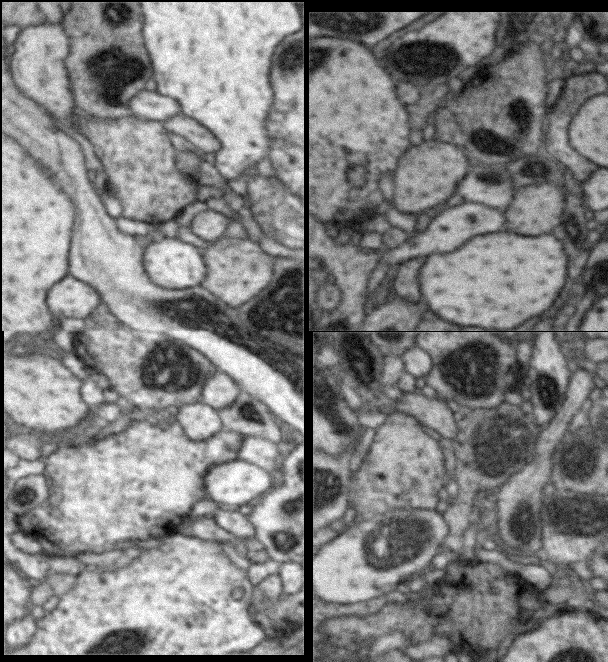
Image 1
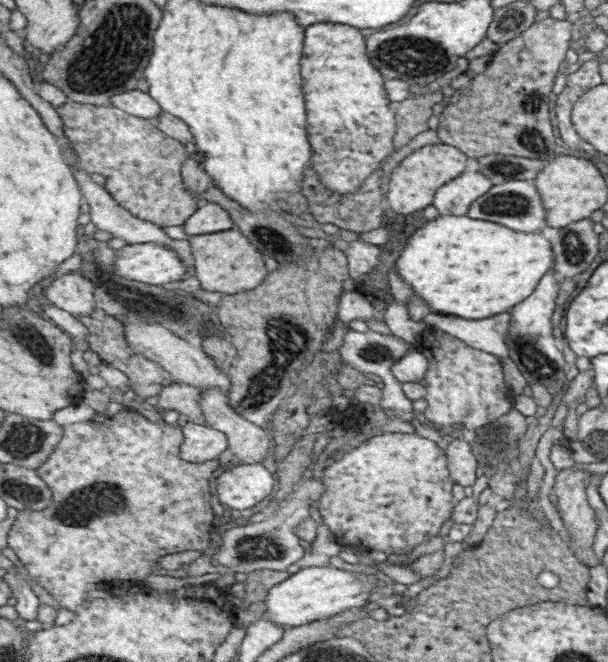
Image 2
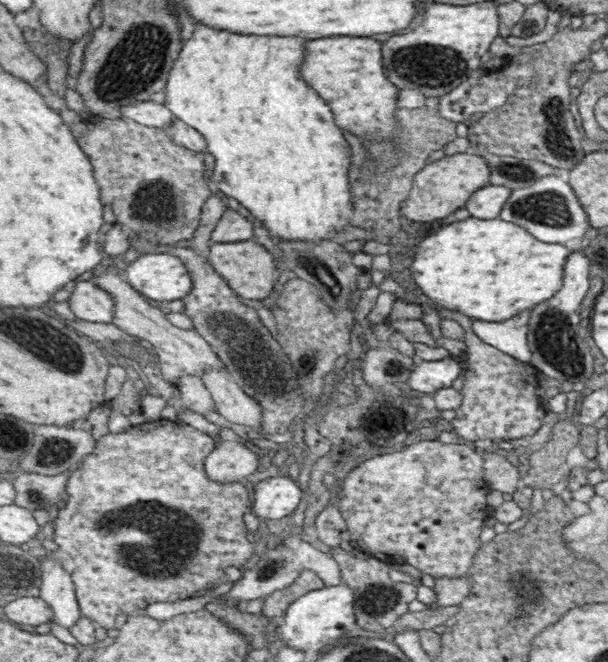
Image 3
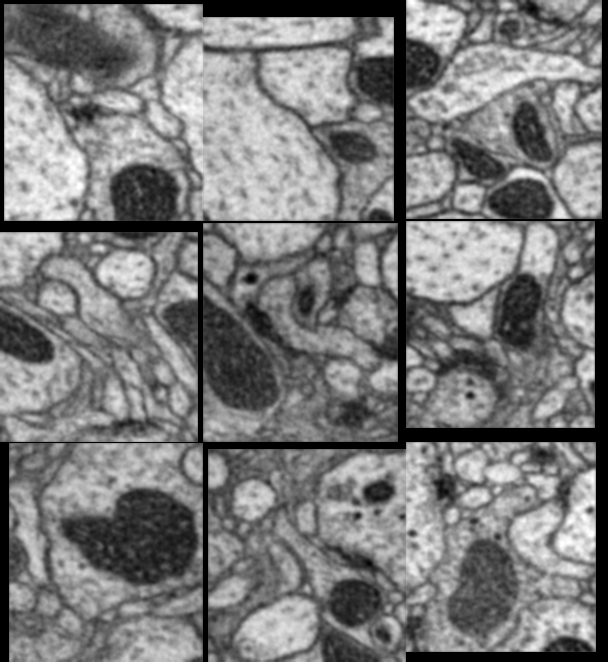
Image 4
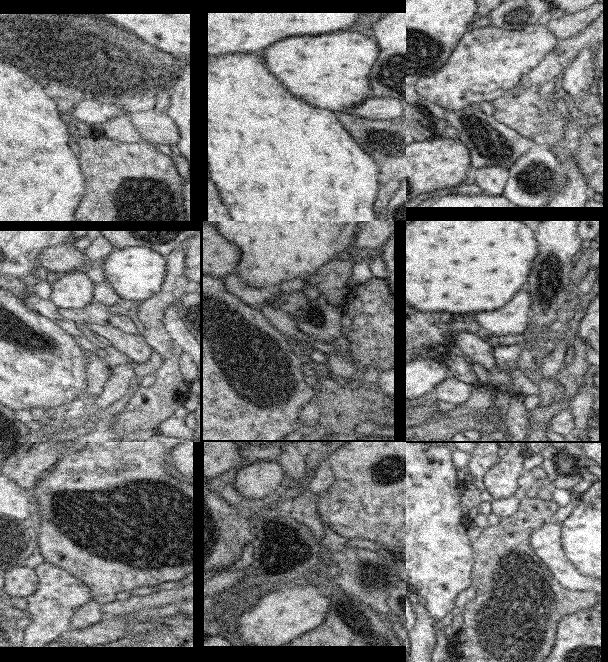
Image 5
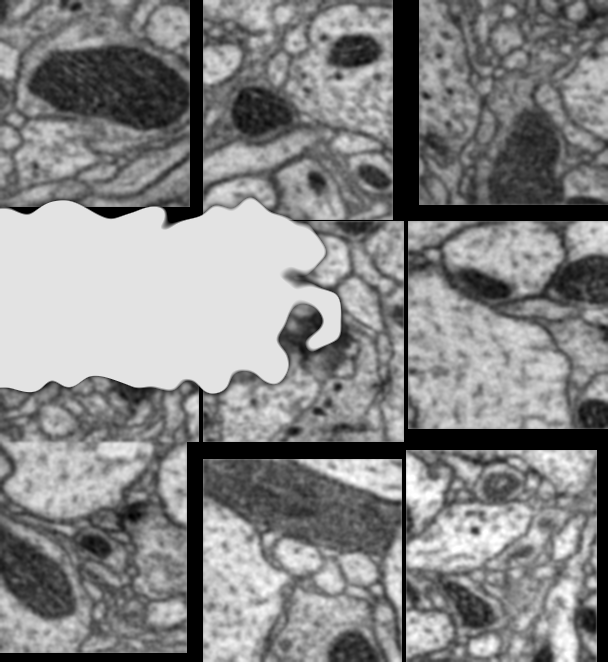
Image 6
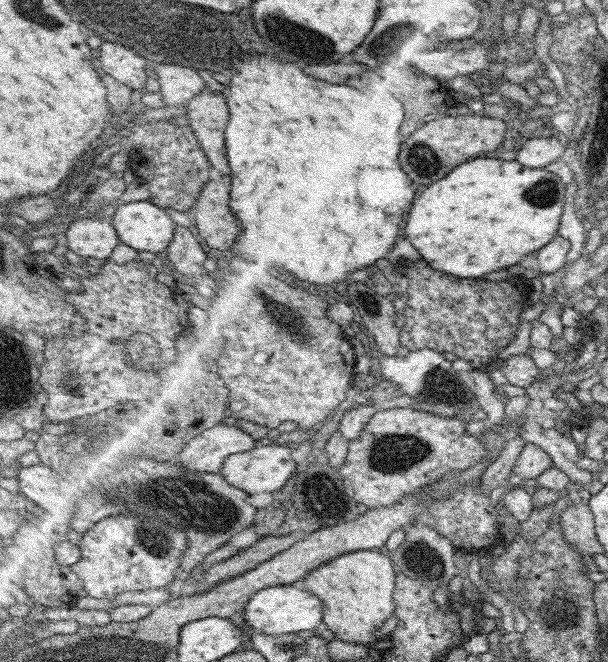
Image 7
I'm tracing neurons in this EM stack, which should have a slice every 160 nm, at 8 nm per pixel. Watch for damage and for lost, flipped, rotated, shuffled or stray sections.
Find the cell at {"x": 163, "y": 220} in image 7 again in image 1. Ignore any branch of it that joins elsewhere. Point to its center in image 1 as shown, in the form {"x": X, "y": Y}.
{"x": 179, "y": 266}

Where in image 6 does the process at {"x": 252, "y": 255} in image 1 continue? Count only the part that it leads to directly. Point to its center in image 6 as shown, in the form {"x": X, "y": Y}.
{"x": 398, "y": 252}

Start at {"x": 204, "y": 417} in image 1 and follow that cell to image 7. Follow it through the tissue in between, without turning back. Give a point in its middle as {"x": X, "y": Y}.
{"x": 207, "y": 452}

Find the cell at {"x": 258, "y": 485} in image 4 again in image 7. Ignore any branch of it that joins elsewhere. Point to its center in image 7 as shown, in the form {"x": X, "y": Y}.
{"x": 267, "y": 468}

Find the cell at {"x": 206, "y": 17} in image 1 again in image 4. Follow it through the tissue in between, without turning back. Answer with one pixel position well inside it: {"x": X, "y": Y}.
{"x": 274, "y": 194}

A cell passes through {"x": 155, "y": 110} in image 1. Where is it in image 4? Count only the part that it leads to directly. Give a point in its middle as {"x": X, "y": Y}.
{"x": 122, "y": 101}

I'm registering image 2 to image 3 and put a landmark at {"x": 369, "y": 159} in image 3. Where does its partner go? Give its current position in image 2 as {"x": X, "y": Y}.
{"x": 349, "y": 152}

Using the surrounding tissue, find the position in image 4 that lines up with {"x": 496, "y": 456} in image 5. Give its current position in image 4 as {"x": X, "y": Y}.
{"x": 474, "y": 450}

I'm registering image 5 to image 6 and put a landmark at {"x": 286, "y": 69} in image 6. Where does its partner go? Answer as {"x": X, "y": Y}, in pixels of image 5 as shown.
{"x": 317, "y": 493}

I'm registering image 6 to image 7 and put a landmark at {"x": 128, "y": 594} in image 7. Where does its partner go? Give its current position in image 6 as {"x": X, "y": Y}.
{"x": 73, "y": 181}

